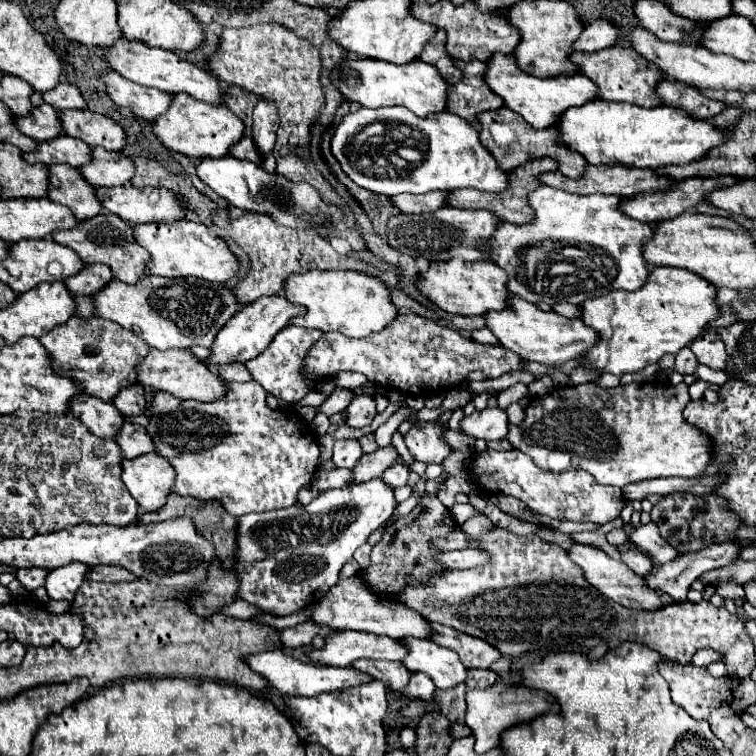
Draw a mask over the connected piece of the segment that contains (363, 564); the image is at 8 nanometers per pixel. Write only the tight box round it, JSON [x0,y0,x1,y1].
[354,543,372,569]

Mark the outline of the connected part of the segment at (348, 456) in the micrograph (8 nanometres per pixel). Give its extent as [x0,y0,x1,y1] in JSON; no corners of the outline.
[332,439,364,469]

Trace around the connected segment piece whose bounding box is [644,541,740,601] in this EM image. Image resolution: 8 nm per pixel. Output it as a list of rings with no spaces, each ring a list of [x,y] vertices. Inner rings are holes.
[[[736,541],[710,545],[698,553],[680,555],[676,561],[654,569],[644,579],[652,589],[660,587],[674,601],[686,601],[686,595],[694,579],[698,579],[706,571],[718,569],[718,559],[720,559],[720,567],[728,565],[736,557],[738,551],[740,547],[736,545]]]

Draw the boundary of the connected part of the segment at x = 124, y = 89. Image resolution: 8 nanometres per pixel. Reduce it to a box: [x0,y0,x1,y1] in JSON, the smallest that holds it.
[104,73,172,121]

